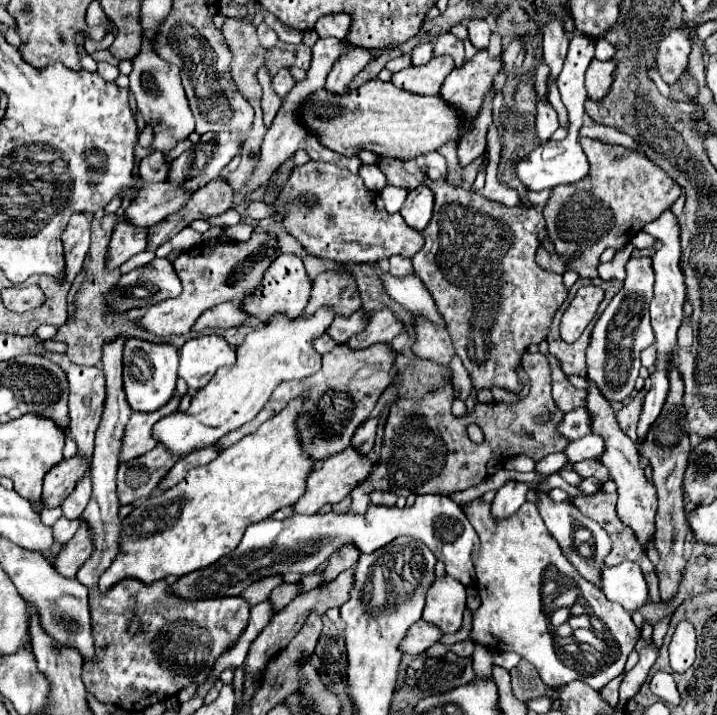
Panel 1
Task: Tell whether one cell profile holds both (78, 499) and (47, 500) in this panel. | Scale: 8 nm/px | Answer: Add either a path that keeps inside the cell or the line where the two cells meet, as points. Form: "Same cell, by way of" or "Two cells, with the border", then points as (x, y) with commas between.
Two cells, with the border (60, 506), (64, 499), (74, 491), (76, 483), (91, 470)

